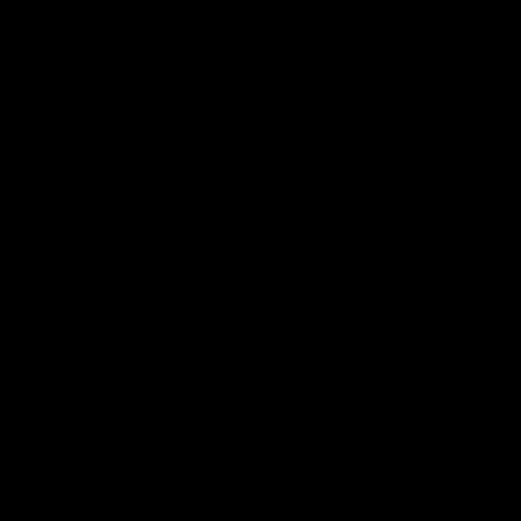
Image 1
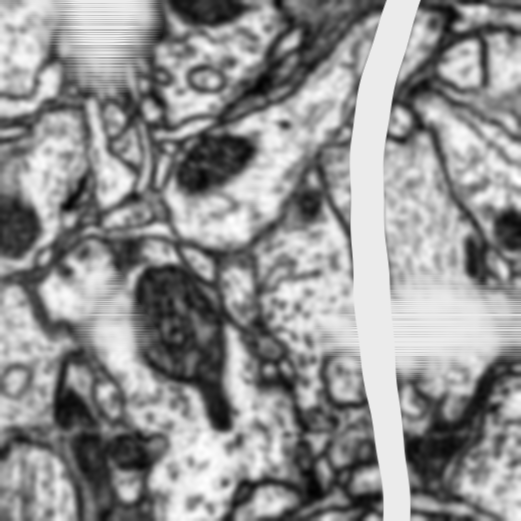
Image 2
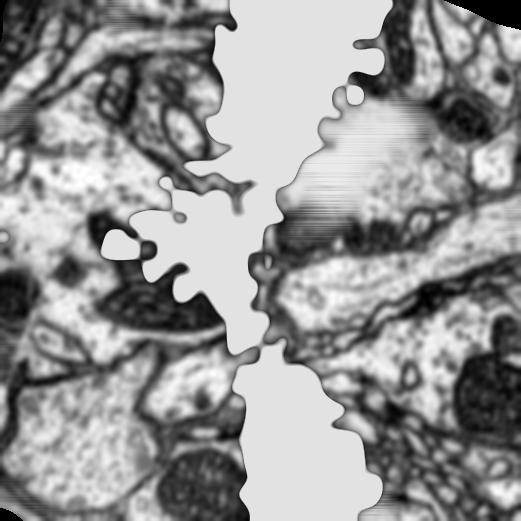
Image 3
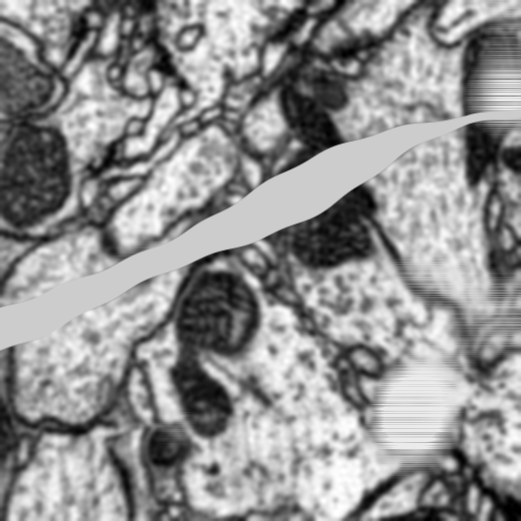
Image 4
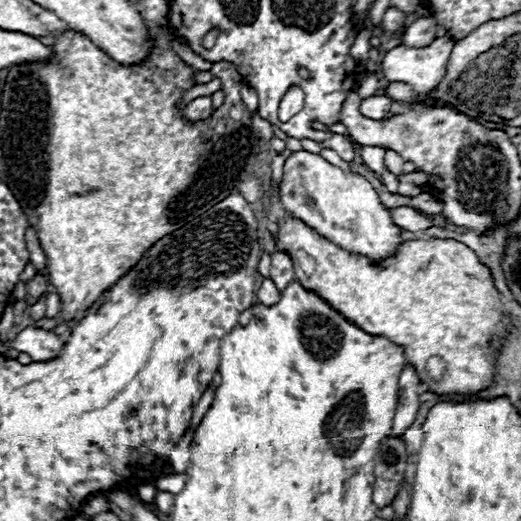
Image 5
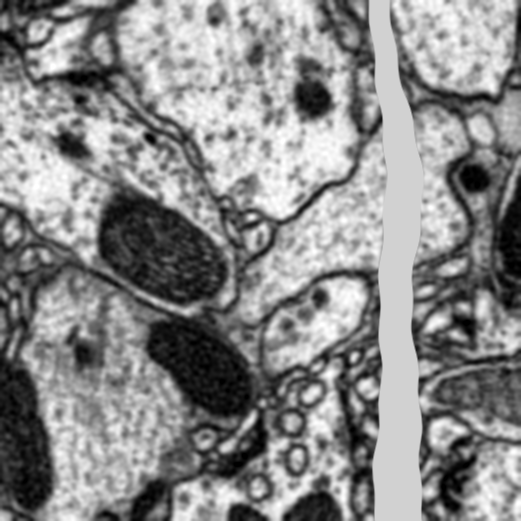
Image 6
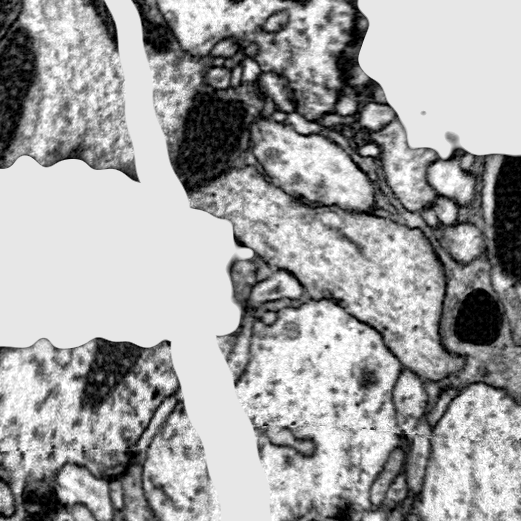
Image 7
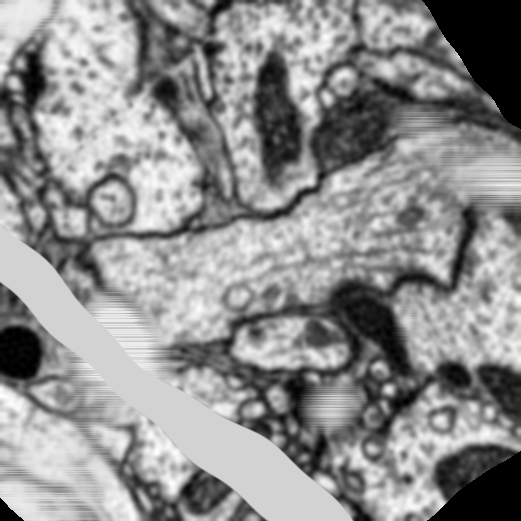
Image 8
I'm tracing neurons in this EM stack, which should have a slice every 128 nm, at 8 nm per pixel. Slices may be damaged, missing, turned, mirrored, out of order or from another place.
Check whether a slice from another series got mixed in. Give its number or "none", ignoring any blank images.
none

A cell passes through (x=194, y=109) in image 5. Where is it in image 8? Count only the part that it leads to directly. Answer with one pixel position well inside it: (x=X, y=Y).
(x=379, y=370)

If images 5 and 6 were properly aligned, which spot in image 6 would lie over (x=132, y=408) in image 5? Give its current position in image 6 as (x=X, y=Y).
(x=94, y=134)

